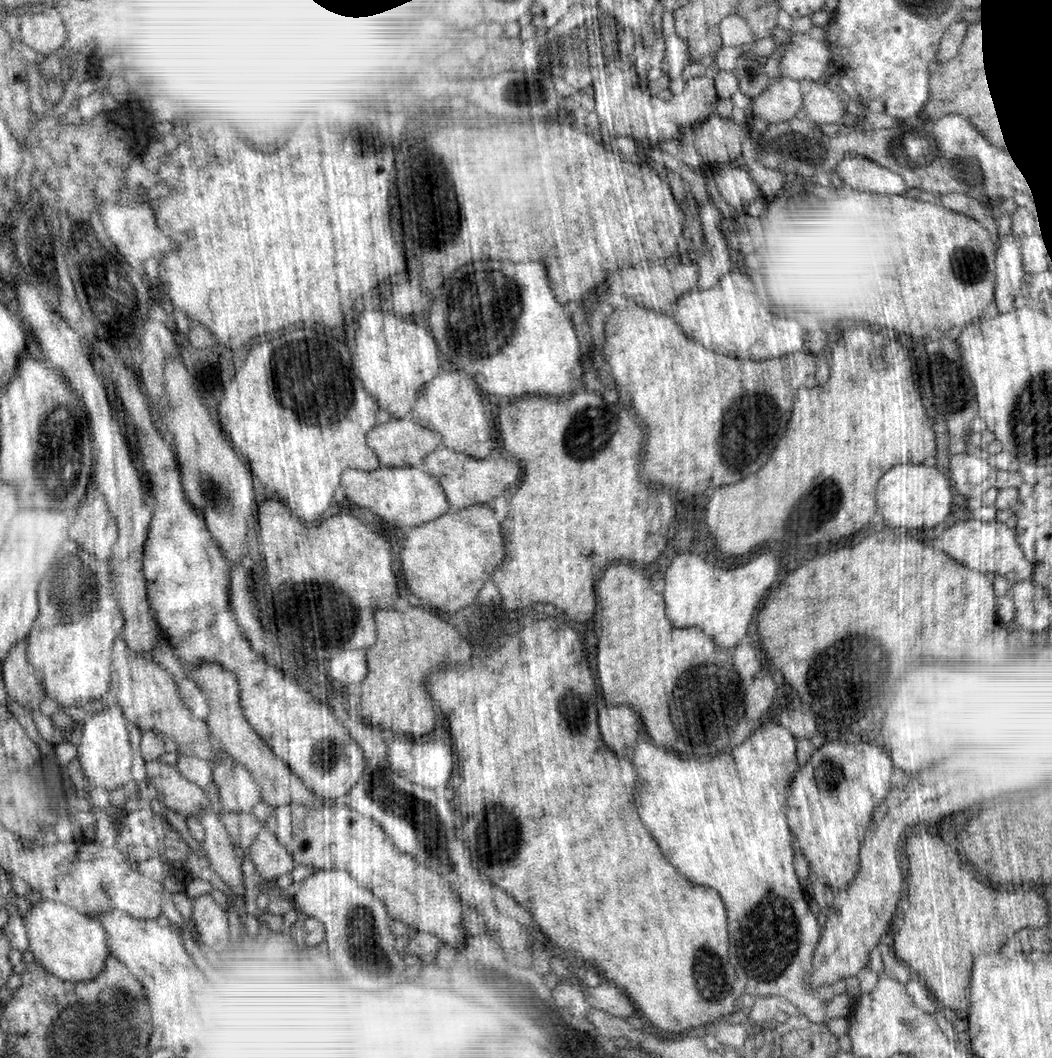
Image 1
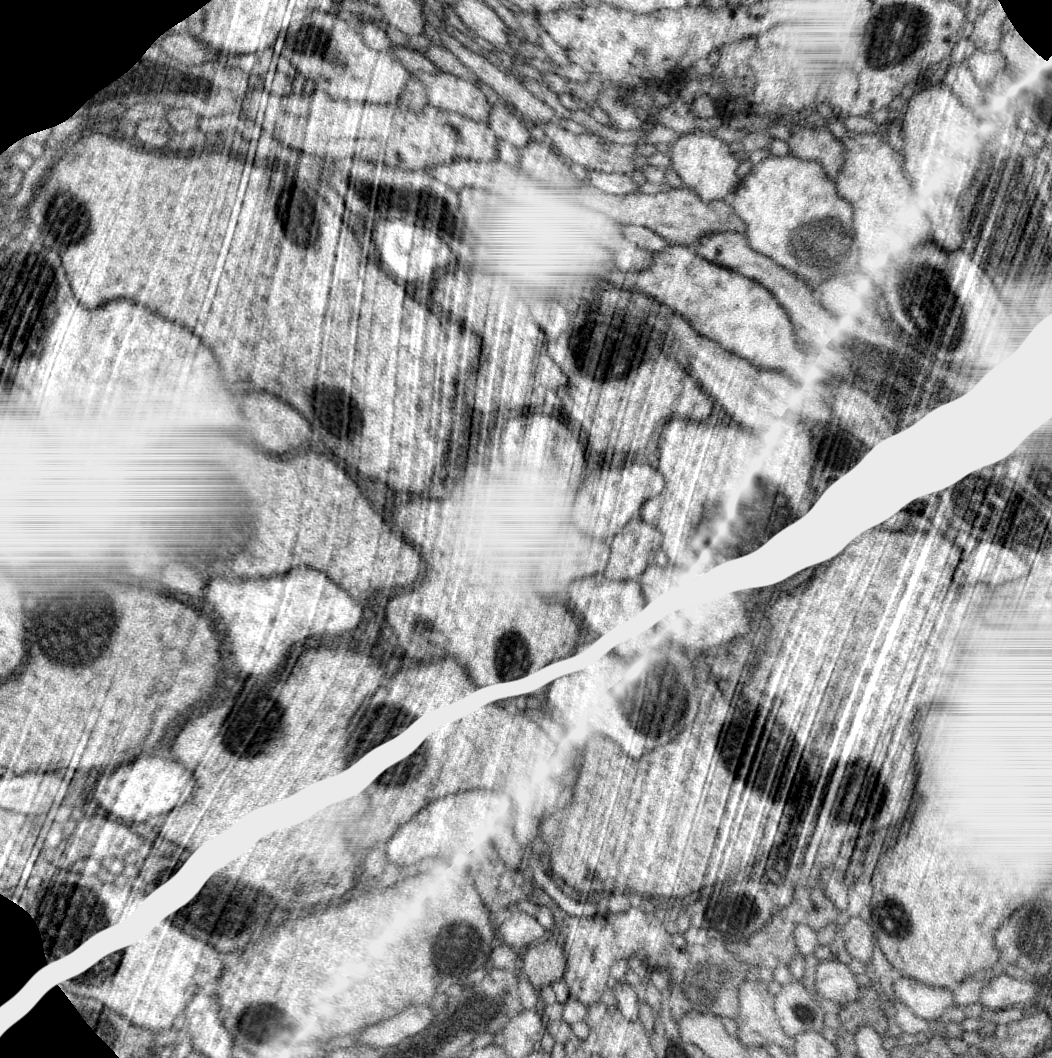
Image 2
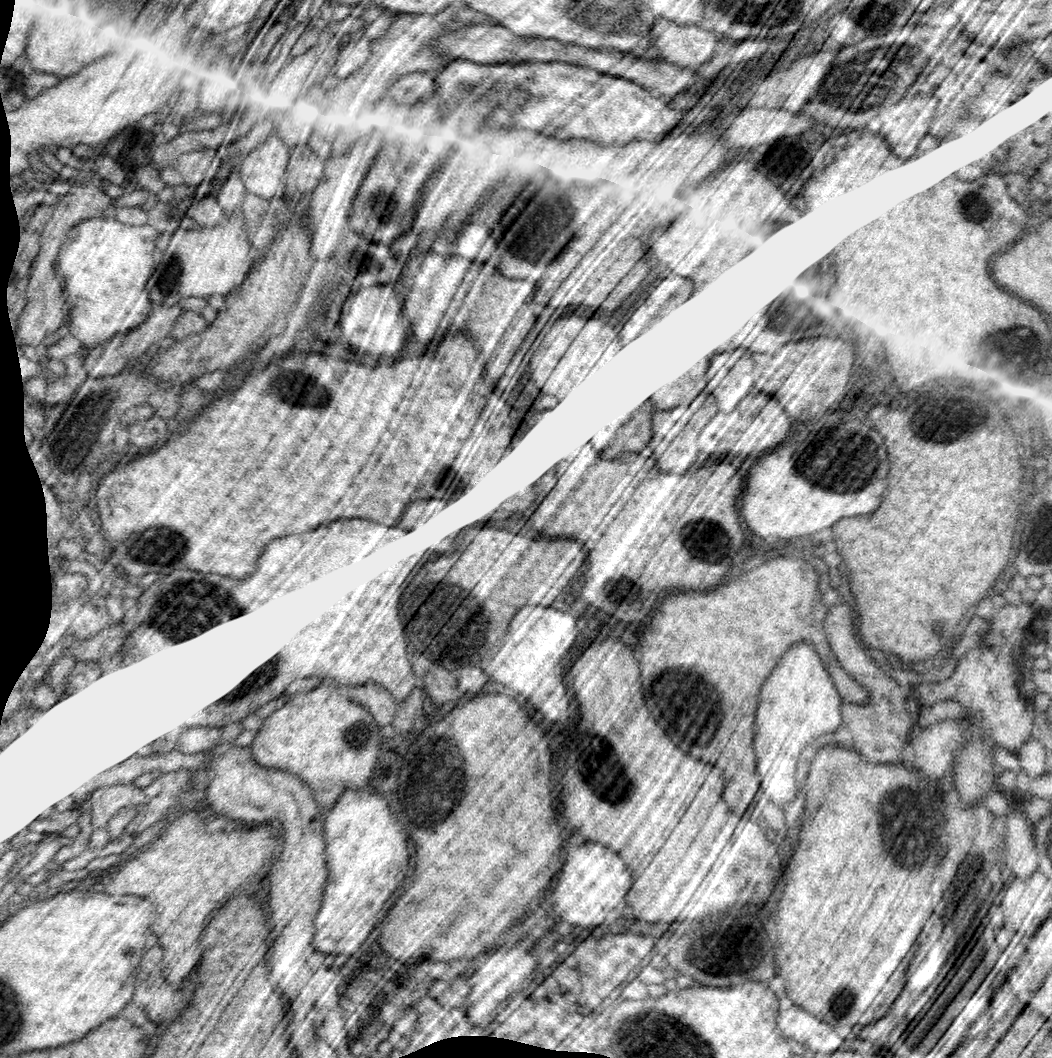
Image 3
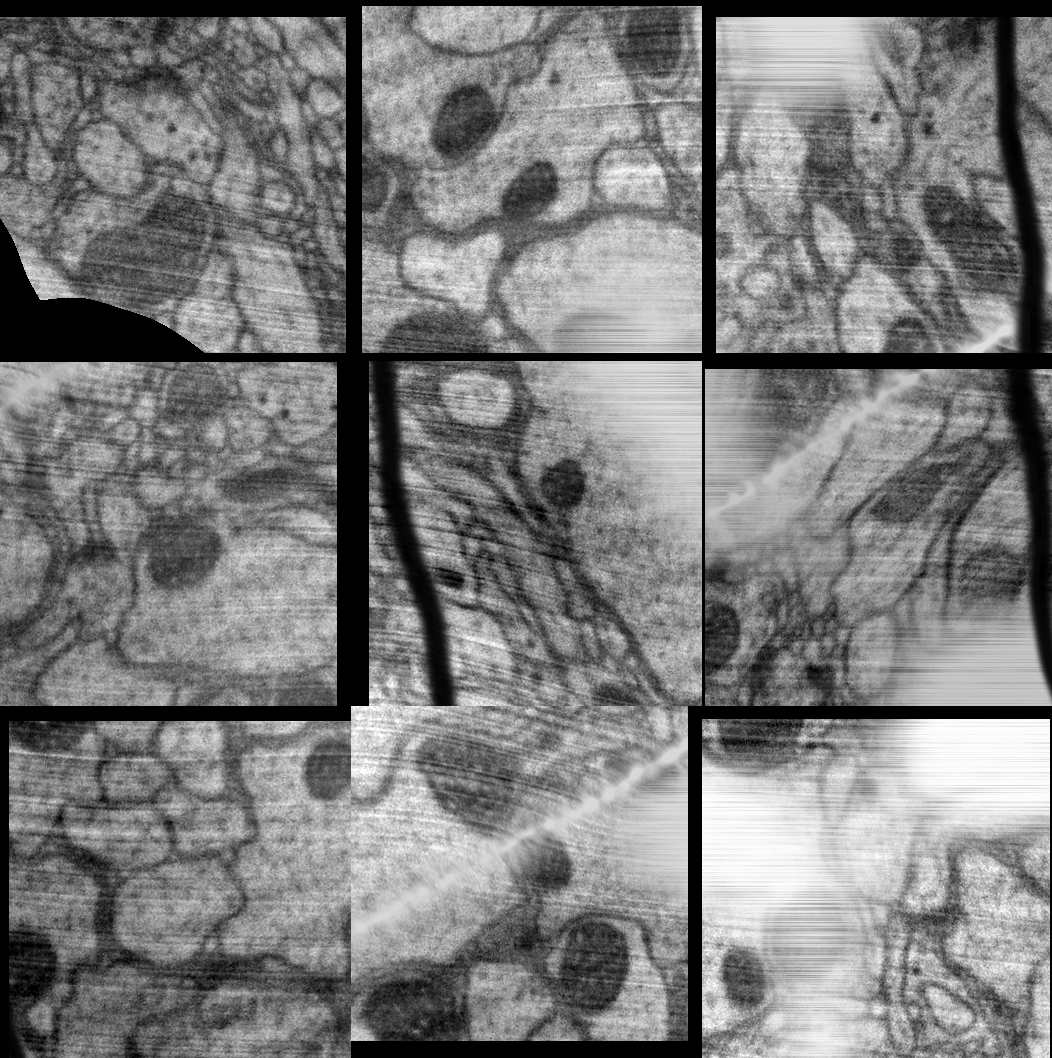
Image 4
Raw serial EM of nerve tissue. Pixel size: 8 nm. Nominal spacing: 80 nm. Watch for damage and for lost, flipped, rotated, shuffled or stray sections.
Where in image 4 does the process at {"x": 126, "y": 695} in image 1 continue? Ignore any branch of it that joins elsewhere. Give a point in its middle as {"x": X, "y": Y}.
{"x": 310, "y": 45}

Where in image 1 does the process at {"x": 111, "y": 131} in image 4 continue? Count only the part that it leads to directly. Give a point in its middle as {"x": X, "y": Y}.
{"x": 74, "y": 947}

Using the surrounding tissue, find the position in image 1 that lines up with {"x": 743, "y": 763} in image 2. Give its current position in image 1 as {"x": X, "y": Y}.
{"x": 444, "y": 210}

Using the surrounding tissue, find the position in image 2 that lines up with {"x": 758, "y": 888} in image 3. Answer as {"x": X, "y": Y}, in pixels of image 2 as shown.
{"x": 299, "y": 892}

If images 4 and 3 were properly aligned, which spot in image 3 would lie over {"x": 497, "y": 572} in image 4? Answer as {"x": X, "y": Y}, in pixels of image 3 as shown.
{"x": 185, "y": 327}

